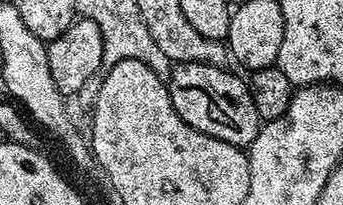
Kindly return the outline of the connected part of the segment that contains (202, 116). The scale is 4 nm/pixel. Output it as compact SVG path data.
M178 62L169 74L171 98L177 115L189 127L230 145L246 147L259 134L261 118L253 103L250 84L229 70L221 65Z

